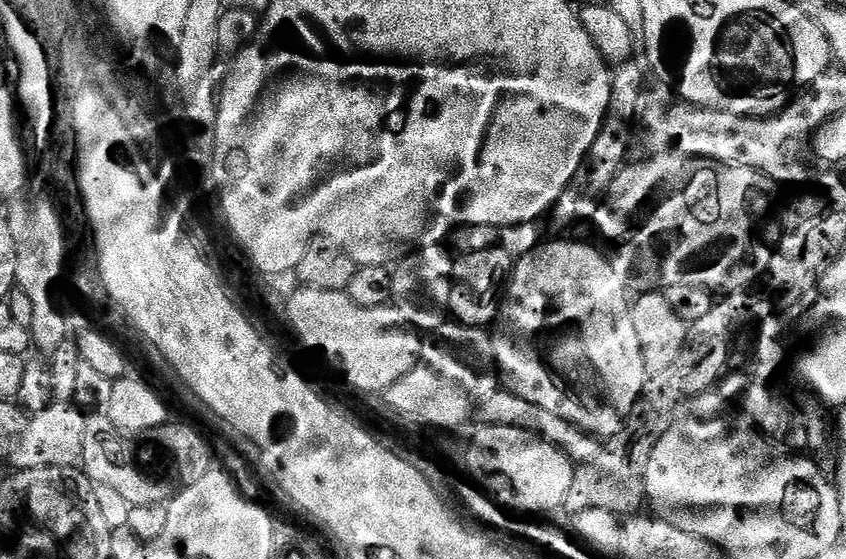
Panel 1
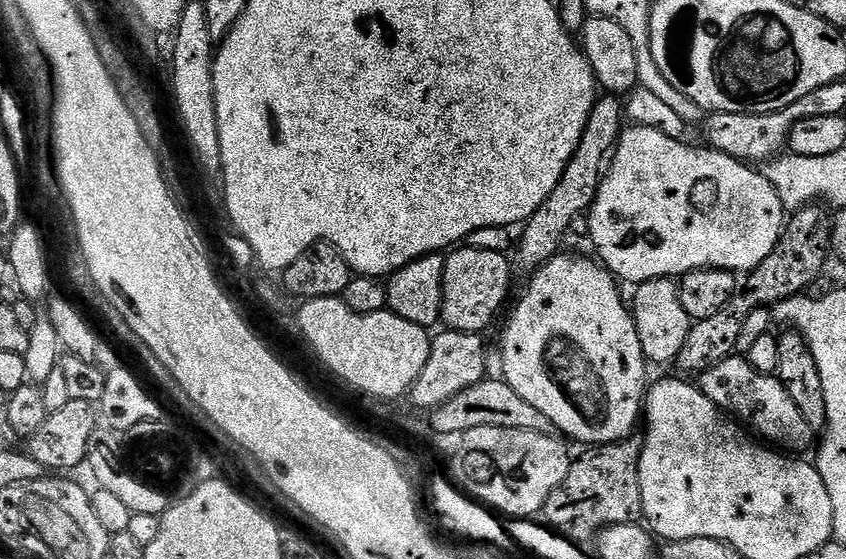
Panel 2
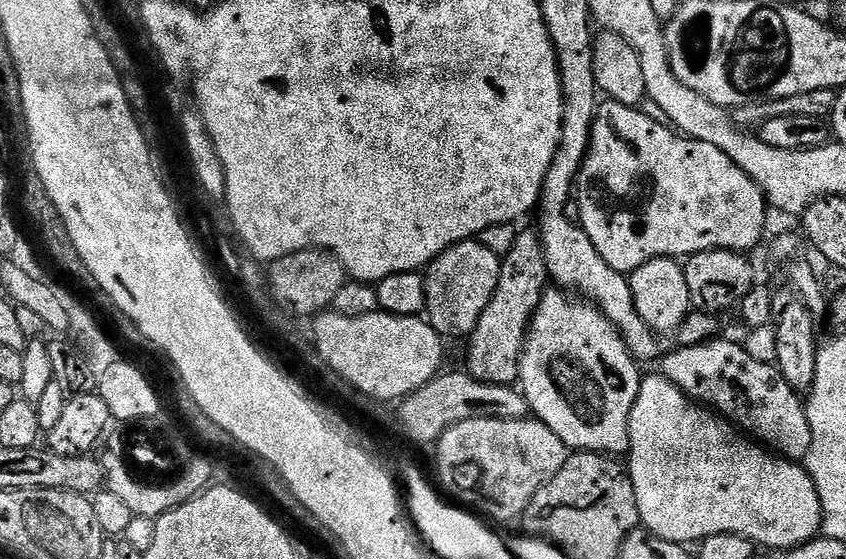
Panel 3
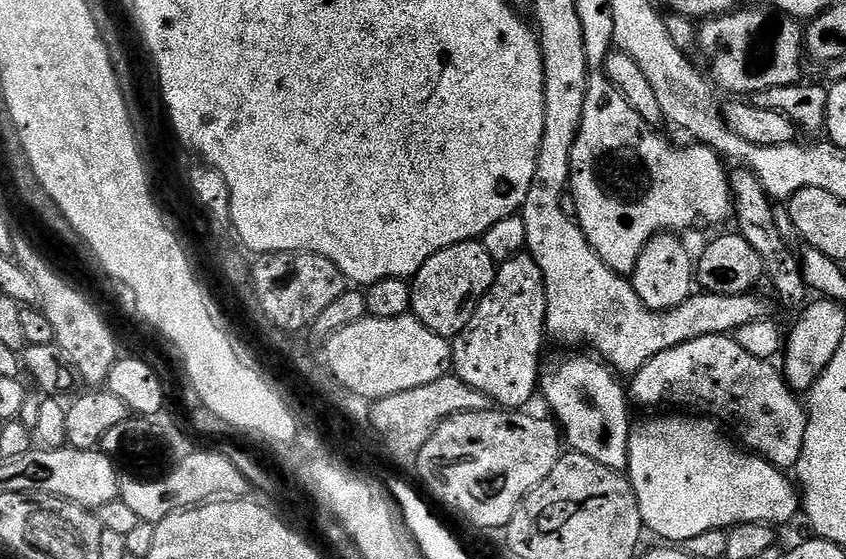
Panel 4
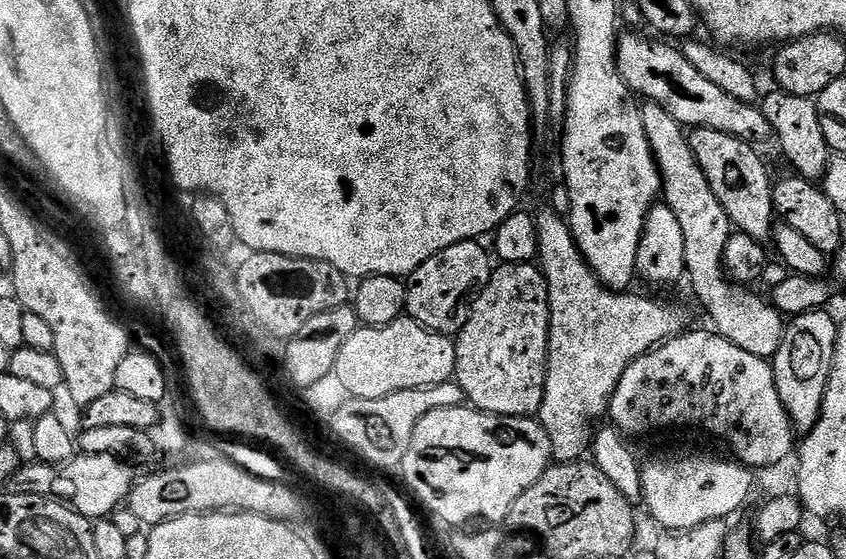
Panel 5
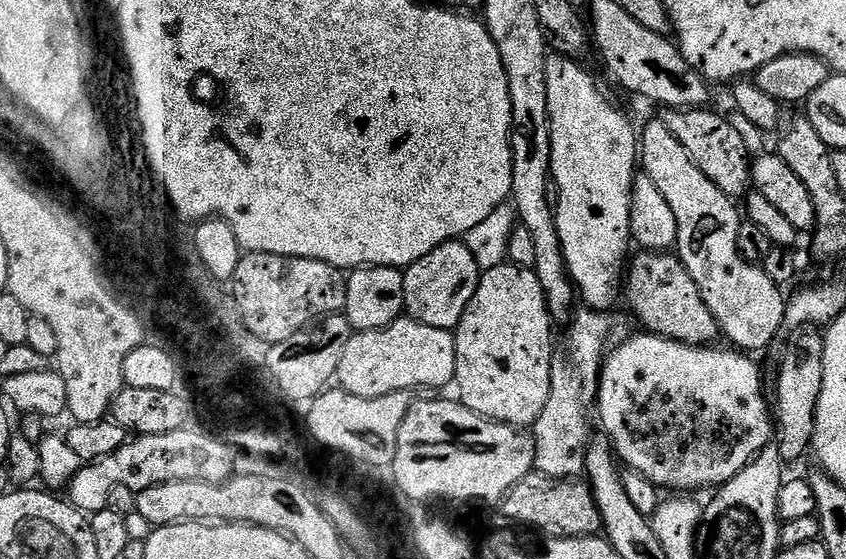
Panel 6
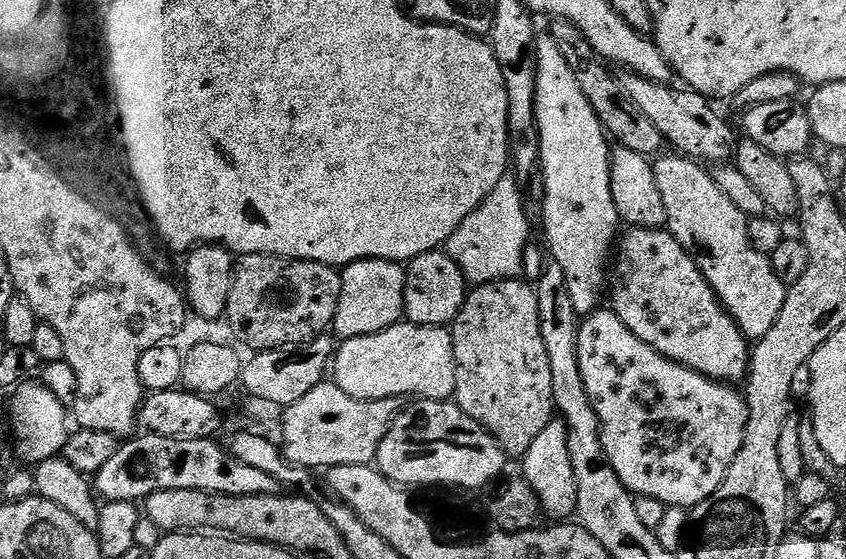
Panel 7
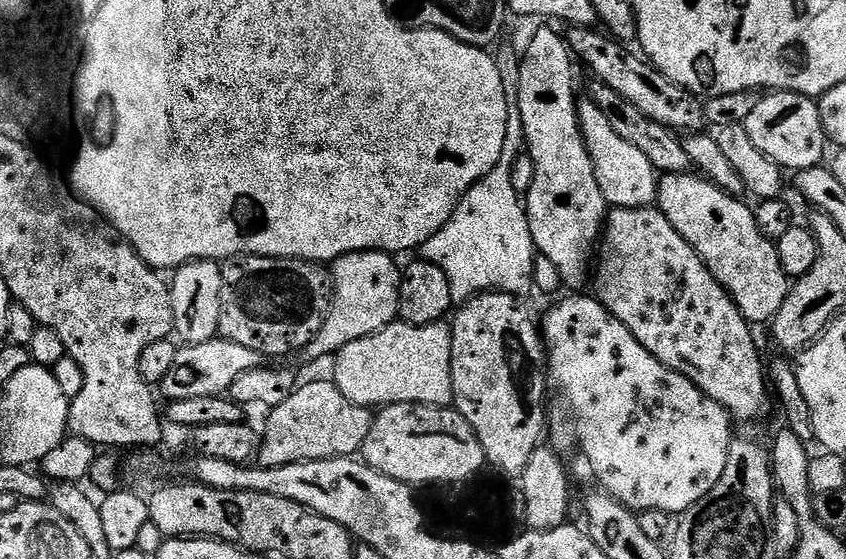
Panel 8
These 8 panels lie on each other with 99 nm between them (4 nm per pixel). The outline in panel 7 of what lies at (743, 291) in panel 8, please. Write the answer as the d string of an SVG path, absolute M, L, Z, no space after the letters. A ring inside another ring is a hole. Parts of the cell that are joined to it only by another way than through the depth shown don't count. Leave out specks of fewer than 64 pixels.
M683 154L668 155L661 155L652 164L654 182L658 182L658 194L662 194L662 206L666 206L667 231L692 255L706 282L710 282L720 305L740 327L741 334L752 342L762 339L770 326L778 322L778 314L782 314L782 302L786 302L788 288L775 274L771 259L754 250L748 237L749 217L744 216L742 210L738 210L738 206L734 206L734 202L722 194L722 190L718 190L711 171Z

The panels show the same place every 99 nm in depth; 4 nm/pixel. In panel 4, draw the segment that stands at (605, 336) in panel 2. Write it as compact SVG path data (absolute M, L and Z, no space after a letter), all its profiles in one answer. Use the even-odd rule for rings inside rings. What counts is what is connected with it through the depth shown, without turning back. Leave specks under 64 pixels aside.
M576 356L573 360L560 360L543 369L539 391L552 407L551 415L562 429L563 439L573 452L586 454L610 470L624 472L628 467L628 435L632 433L633 421L628 420L630 396L620 385L621 377L599 359L587 360Z

